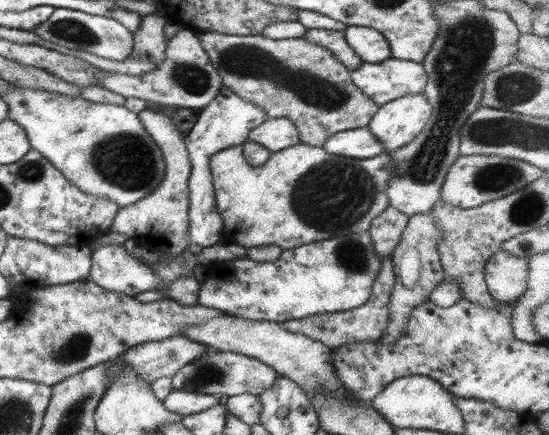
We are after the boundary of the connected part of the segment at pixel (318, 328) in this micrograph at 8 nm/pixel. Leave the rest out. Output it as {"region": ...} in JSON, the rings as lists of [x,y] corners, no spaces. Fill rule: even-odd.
{"region":[[[383,258],[380,262],[381,267],[377,277],[373,280],[371,295],[360,307],[337,313],[321,313],[320,315],[311,315],[301,319],[291,319],[277,324],[289,332],[303,334],[329,348],[336,348],[351,341],[376,341],[380,337],[381,331],[385,329],[385,323],[390,317],[389,295],[391,295],[393,283],[395,283],[390,258]]]}

